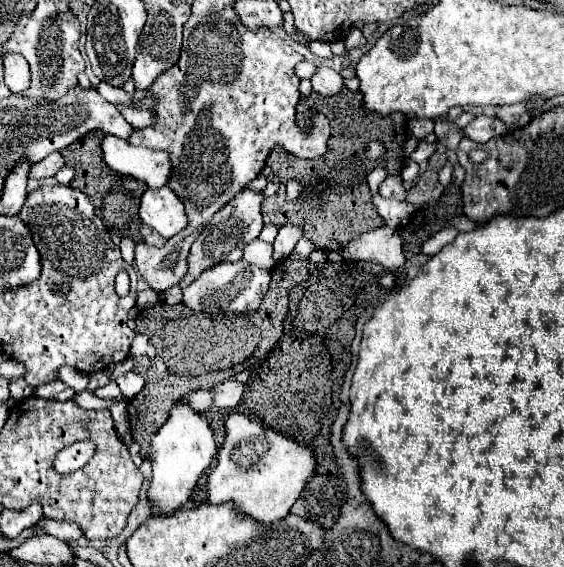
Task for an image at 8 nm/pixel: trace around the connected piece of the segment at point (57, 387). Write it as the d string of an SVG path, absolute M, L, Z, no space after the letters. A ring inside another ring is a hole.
M62 380L44 384L34 388L34 396L36 398L46 398L46 400L58 400L58 402L66 402L74 396L74 390L70 386L66 386Z

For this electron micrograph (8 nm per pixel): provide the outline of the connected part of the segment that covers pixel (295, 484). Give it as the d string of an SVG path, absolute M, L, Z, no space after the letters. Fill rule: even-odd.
M232 412L224 418L226 440L216 456L216 466L206 480L204 504L234 502L234 510L254 518L260 524L274 524L288 516L292 504L298 500L306 480L314 474L316 460L312 452L288 440L282 432L266 428L260 422Z

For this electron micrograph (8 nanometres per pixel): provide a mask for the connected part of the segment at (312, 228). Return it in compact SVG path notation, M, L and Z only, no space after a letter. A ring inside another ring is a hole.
M342 88L336 96L322 96L322 94L316 94L316 92L312 92L308 98L302 98L297 105L297 113L296 120L299 127L303 127L305 123L307 123L307 115L314 110L314 112L324 112L324 116L330 120L330 128L332 128L332 132L330 132L330 140L328 140L328 150L326 150L326 154L324 156L320 156L320 158L314 158L314 160L302 160L302 158L298 158L298 156L292 156L290 152L286 152L282 146L276 146L272 152L270 152L270 156L268 156L268 160L266 160L266 164L274 170L274 174L278 174L280 176L280 188L278 188L278 192L274 194L274 196L270 196L270 198L266 198L264 202L262 202L262 216L264 216L264 224L276 224L278 228L280 226L284 226L284 224L294 224L294 226L300 226L302 228L302 234L304 234L304 238L308 238L308 240L312 240L314 242L314 248L321 250L338 250L338 248L346 248L346 244L350 244L354 238L358 238L360 234L364 234L364 232L368 232L368 230L374 230L374 228L380 228L382 224L384 224L384 220L382 220L382 216L376 212L376 206L374 206L374 202L372 202L372 192L370 192L370 186L368 186L368 180L366 180L366 176L370 174L370 170L374 170L374 166L378 166L378 162L372 162L372 160L368 160L366 158L366 144L370 142L370 140L376 140L376 136L380 136L380 130L378 128L388 128L388 136L406 136L406 116L404 114L390 114L390 116L366 116L366 112L362 112L362 94L360 92L350 92L350 90L346 90L346 88ZM288 180L298 180L304 188L302 188L302 194L300 194L300 198L298 200L288 200L288 196L286 196L286 182Z

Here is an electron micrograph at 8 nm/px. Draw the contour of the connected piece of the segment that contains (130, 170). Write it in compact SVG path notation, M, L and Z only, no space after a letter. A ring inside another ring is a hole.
M106 134L102 140L104 164L118 174L132 176L150 188L166 186L170 178L170 160L166 152L132 146L128 140Z

